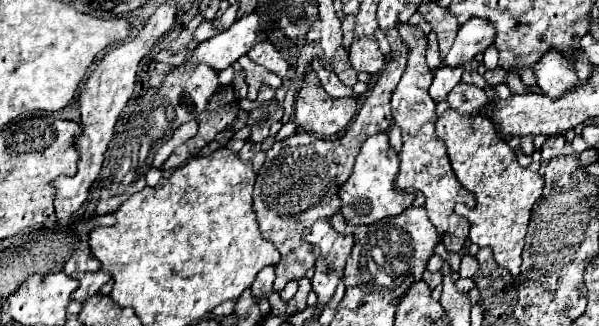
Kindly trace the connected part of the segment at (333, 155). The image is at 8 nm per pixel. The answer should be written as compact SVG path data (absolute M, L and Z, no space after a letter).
M390 42L390 46L394 62L388 62L380 72L376 86L368 90L354 124L350 124L344 136L338 140L310 140L308 132L298 132L282 142L274 142L274 146L266 152L266 162L258 174L260 182L254 186L254 210L258 214L262 236L270 240L282 256L280 264L276 266L274 292L282 292L290 280L304 278L306 272L314 266L320 250L304 242L302 232L316 220L332 218L340 210L338 190L350 178L354 160L360 150L358 146L362 146L368 136L384 132L390 126L390 96L402 78L408 56L408 46L404 46L404 42Z

